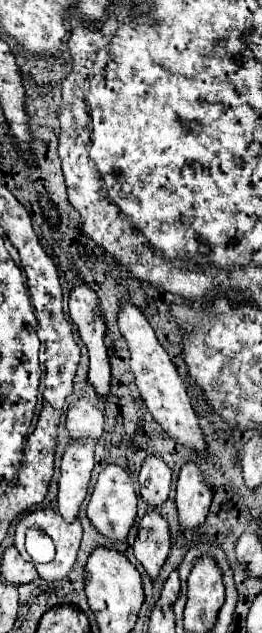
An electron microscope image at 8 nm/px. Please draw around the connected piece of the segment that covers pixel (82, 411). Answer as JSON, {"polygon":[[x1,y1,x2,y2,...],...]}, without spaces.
{"polygon":[[83,393,77,401,71,403,65,419,67,419,67,431,75,439,83,435,93,435,95,439,99,439,103,433,105,415,99,407,91,405,91,397,87,393]]}

